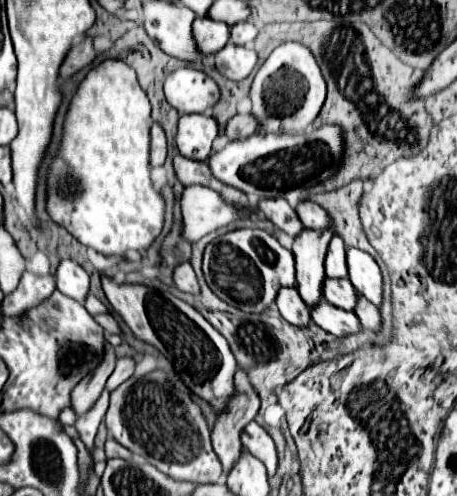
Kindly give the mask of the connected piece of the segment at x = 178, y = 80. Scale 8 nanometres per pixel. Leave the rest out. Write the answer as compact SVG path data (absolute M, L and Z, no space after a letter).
M181 67L167 75L165 97L179 113L205 113L217 103L219 87L203 71Z

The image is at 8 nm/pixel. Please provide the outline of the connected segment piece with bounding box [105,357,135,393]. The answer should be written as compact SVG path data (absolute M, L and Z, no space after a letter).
M123 357L123 359L117 359L117 365L115 365L115 371L111 373L111 377L107 379L105 383L105 391L111 393L113 389L117 389L123 381L129 379L129 375L133 373L135 369L135 361L129 359L129 357Z

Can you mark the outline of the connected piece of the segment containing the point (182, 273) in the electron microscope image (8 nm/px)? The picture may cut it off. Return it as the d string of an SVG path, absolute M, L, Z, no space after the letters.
M183 263L175 269L175 285L177 285L179 291L191 293L191 295L197 295L201 291L199 283L197 283L197 277L195 277L195 271L189 263Z

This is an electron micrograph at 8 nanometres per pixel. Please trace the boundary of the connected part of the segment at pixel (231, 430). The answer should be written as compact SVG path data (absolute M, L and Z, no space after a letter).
M245 371L235 373L235 395L225 411L225 415L217 417L215 429L211 433L213 449L223 465L223 475L229 475L229 469L239 461L241 457L241 441L239 433L241 429L255 419L259 411L259 395L247 381Z

